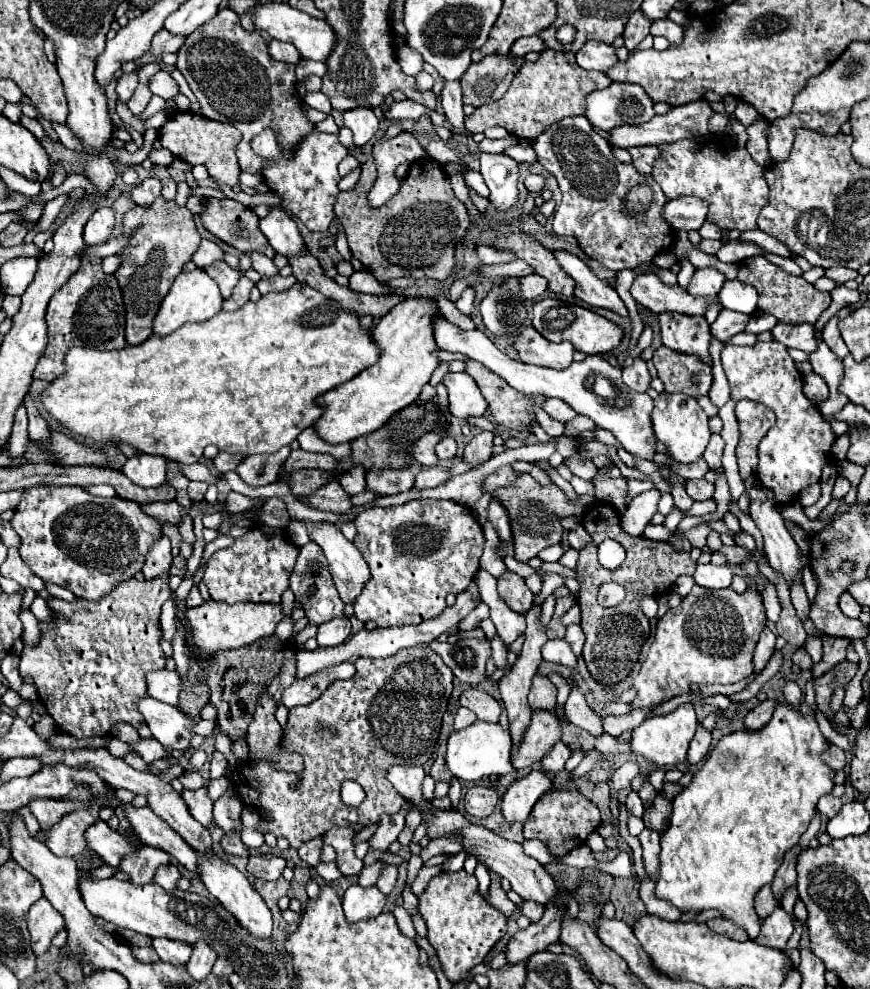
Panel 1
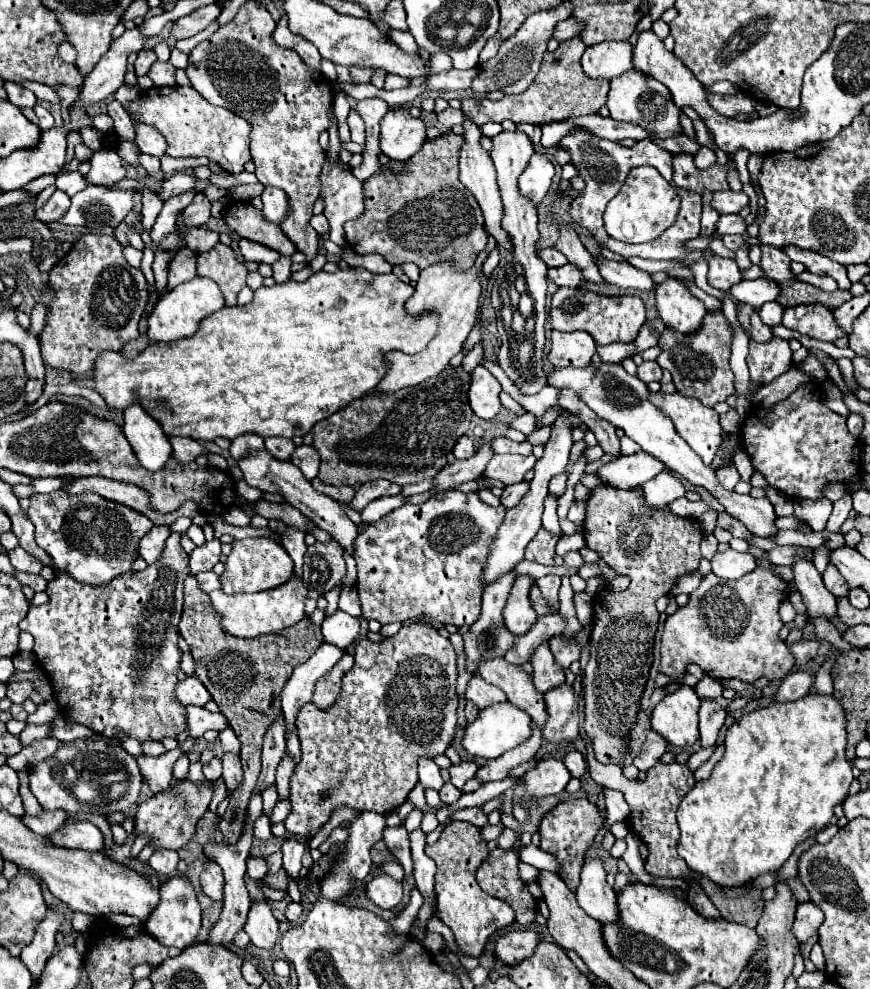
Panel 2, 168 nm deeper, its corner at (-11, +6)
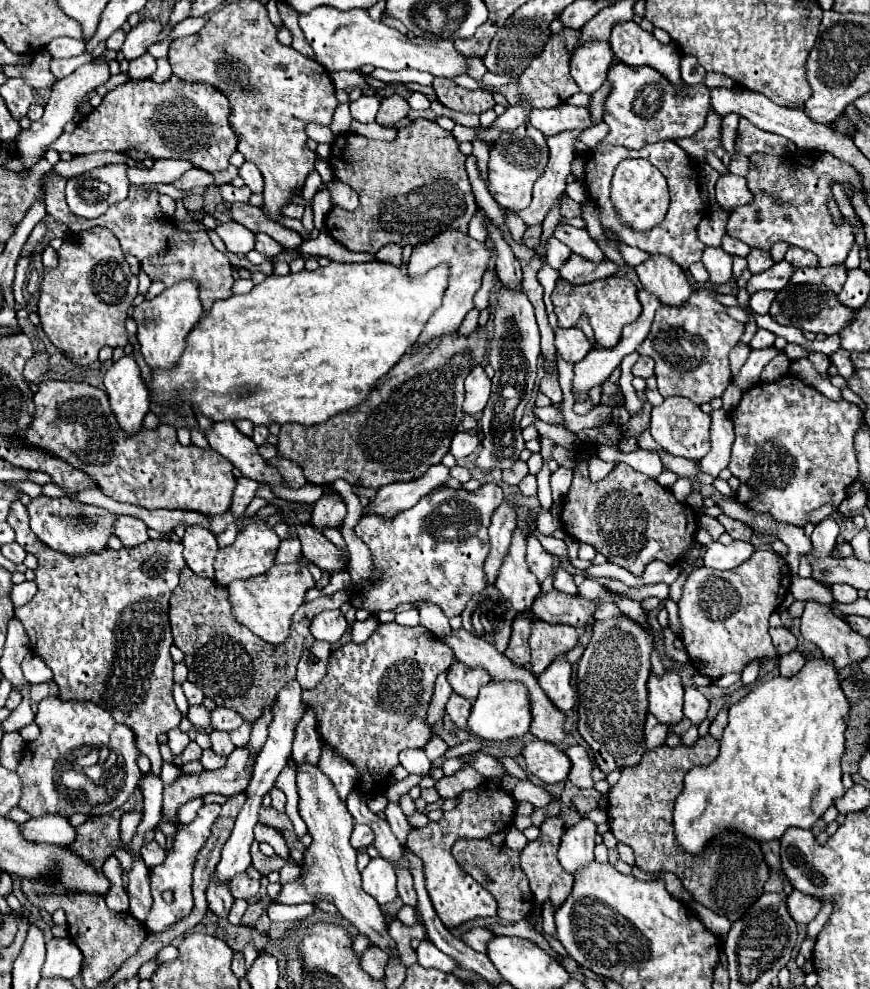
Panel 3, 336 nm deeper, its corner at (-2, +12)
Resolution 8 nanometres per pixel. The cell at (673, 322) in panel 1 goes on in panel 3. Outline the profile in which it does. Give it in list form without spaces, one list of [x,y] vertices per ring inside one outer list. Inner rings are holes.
[[[649,256],[635,272],[647,292],[653,292],[663,304],[685,304],[691,296],[691,284],[683,268],[677,268],[667,256]]]

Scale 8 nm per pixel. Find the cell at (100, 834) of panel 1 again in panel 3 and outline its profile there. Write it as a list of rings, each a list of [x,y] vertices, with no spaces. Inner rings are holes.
[[[39,816],[31,818],[25,824],[19,826],[21,834],[29,842],[39,842],[39,844],[53,844],[53,846],[67,846],[75,840],[75,828],[69,824],[65,816]]]

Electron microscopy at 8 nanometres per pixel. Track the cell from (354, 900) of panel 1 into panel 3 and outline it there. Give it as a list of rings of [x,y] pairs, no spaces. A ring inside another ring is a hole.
[[[373,858],[361,872],[363,890],[373,896],[379,906],[397,898],[397,874],[385,858]]]

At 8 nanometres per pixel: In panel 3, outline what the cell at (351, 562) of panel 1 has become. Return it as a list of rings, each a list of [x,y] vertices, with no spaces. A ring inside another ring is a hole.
[[[213,422],[205,432],[205,438],[209,446],[223,458],[233,462],[233,466],[239,468],[243,476],[257,482],[281,484],[281,474],[277,472],[277,468],[267,466],[267,462],[259,456],[253,440],[241,434],[233,422]]]

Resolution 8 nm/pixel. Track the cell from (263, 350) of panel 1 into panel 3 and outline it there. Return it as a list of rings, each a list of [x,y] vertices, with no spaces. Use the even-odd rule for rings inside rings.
[[[379,260],[365,262],[365,264],[331,262],[329,266],[317,268],[313,272],[301,270],[297,274],[291,272],[287,276],[267,276],[267,280],[257,284],[249,294],[217,300],[213,304],[213,308],[207,314],[203,314],[199,324],[189,332],[187,348],[185,348],[179,364],[173,370],[153,370],[153,380],[147,384],[147,388],[149,388],[153,400],[163,402],[163,404],[185,402],[191,408],[199,408],[213,422],[221,422],[221,420],[233,422],[233,420],[247,418],[253,424],[265,424],[265,426],[273,424],[273,422],[277,422],[277,424],[297,422],[297,424],[305,424],[305,426],[323,424],[325,420],[359,406],[369,396],[369,392],[375,388],[377,380],[381,376],[385,376],[397,364],[397,360],[409,352],[409,348],[413,348],[413,344],[417,342],[419,334],[423,332],[427,320],[441,306],[441,298],[447,288],[447,278],[449,278],[447,264],[439,264],[439,268],[431,268],[425,276],[407,276],[407,274],[403,274],[401,268],[393,266],[391,262],[379,262]]]

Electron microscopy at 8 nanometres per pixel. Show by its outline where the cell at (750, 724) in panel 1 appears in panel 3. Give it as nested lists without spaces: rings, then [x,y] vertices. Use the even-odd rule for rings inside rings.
[[[795,650],[793,654],[785,654],[785,656],[781,656],[779,658],[779,670],[781,670],[781,676],[795,676],[801,668],[803,668],[803,664],[805,664],[805,656],[799,652],[799,650]]]

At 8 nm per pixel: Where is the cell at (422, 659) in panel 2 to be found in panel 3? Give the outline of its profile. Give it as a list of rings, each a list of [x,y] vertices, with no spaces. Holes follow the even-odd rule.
[[[397,622],[379,624],[377,630],[363,644],[347,642],[339,650],[335,650],[329,658],[327,676],[313,690],[303,692],[303,700],[307,706],[315,708],[317,714],[317,730],[325,744],[335,748],[341,756],[345,756],[359,772],[357,792],[363,796],[379,796],[387,790],[387,780],[391,768],[399,764],[399,752],[405,748],[423,748],[429,738],[429,726],[425,724],[427,708],[431,702],[435,678],[445,672],[455,662],[449,646],[441,644],[437,636],[433,636],[423,626],[399,626]]]

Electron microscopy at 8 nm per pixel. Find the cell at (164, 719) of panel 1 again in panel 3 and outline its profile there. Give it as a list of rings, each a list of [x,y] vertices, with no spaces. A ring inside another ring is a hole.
[[[215,708],[211,712],[211,728],[231,732],[231,730],[235,730],[235,728],[239,728],[243,724],[239,718],[241,716],[237,712],[233,712],[231,708]]]

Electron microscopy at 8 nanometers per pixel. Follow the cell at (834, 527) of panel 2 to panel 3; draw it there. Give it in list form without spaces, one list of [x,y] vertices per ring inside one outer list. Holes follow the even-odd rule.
[[[825,518],[819,524],[815,524],[815,530],[811,534],[813,552],[809,556],[813,558],[829,556],[837,544],[837,536],[839,536],[839,526],[833,518]]]

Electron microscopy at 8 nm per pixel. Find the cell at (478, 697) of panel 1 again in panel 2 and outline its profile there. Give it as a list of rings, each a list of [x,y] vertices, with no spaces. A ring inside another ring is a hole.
[[[474,674],[474,678],[468,682],[466,698],[468,698],[470,702],[474,702],[480,710],[486,708],[486,706],[498,704],[498,702],[506,702],[506,694],[504,694],[500,688],[490,686],[488,682],[484,682],[478,674]]]

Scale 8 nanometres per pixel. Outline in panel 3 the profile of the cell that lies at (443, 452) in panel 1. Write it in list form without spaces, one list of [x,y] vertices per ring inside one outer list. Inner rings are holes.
[[[457,432],[453,442],[451,442],[451,454],[455,458],[465,458],[469,454],[473,454],[479,448],[481,440],[477,432]]]

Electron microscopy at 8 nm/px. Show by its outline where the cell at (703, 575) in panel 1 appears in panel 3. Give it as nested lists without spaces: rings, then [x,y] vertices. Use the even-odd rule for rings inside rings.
[[[735,540],[729,546],[723,546],[719,542],[711,542],[705,548],[703,564],[707,568],[715,568],[715,570],[733,570],[733,568],[741,566],[747,558],[751,558],[753,552],[755,552],[755,548],[751,546],[751,542]]]

